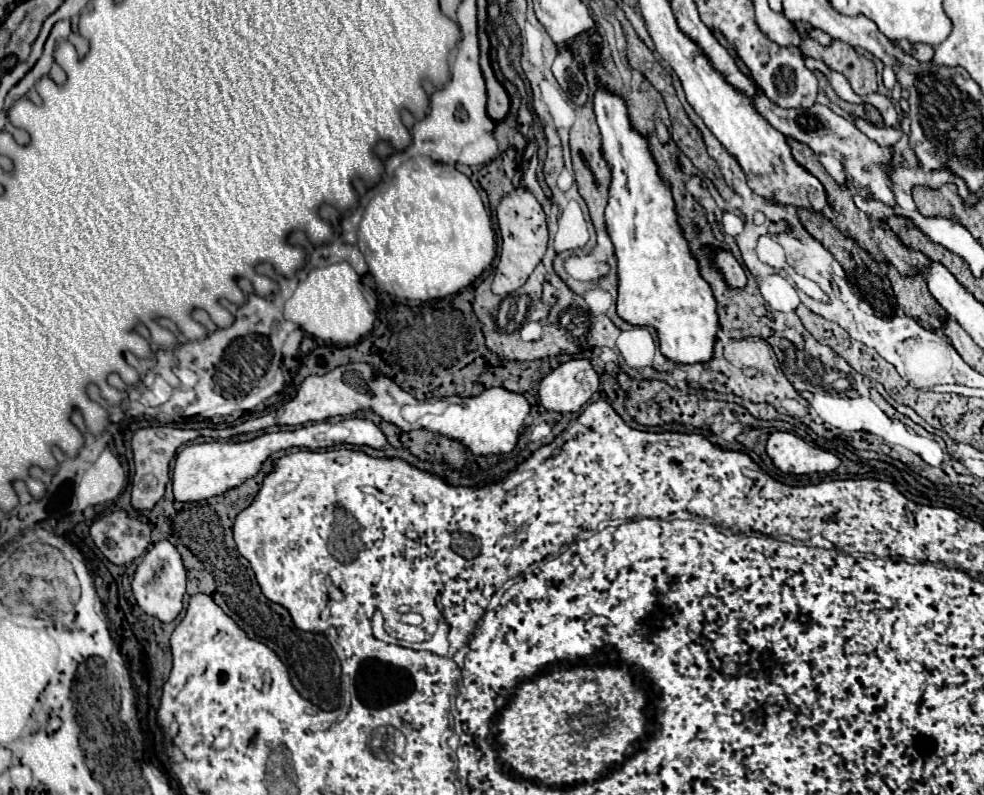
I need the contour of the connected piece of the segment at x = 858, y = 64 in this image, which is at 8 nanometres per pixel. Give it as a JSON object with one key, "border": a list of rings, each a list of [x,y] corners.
{"border":[[[793,22],[793,26],[795,26],[795,30],[805,32],[799,50],[805,56],[823,60],[829,68],[841,72],[849,80],[855,94],[867,96],[867,94],[875,94],[879,90],[875,64],[869,58],[865,58],[863,54],[855,52],[853,46],[849,46],[841,40],[833,40],[829,46],[823,46],[815,38],[807,36],[807,32],[813,30],[813,26],[809,22]]]}

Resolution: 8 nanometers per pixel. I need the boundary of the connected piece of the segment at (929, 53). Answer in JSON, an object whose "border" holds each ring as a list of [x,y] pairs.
{"border":[[[913,44],[913,48],[911,48],[907,54],[913,56],[915,60],[919,60],[919,62],[931,62],[935,50],[933,50],[933,46],[929,46],[929,44]]]}

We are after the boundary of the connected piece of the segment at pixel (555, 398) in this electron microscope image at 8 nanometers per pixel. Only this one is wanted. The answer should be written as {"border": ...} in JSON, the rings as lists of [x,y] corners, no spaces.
{"border":[[[571,358],[549,374],[539,384],[541,404],[553,412],[577,412],[597,392],[599,374],[589,358]]]}

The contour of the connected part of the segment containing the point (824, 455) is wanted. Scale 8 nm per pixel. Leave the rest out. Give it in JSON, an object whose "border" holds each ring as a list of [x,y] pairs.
{"border":[[[773,432],[767,440],[767,454],[771,456],[773,464],[785,474],[831,472],[841,464],[833,452],[809,446],[791,432]]]}

